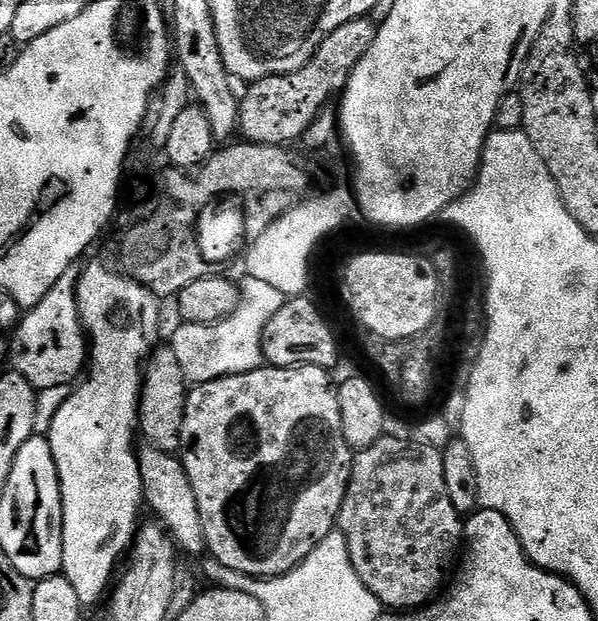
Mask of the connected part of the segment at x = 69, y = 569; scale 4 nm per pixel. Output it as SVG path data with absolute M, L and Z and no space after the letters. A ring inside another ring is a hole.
M88 263L80 275L79 285L76 288L77 306L80 312L80 322L86 332L86 338L89 341L89 363L85 368L85 375L78 381L75 393L60 406L55 412L55 417L51 420L51 433L49 439L55 465L59 471L59 485L61 486L61 502L63 503L63 570L62 576L73 586L74 592L77 593L80 605L95 604L99 599L108 595L109 589L113 584L113 577L116 575L115 563L119 559L124 559L125 553L130 549L137 529L140 527L139 507L144 507L143 483L141 482L141 470L139 469L139 454L135 436L137 438L137 429L139 426L139 394L143 387L143 369L147 362L147 357L155 351L159 340L159 304L160 297L153 295L151 289L137 281L122 271L110 268L107 264Z

